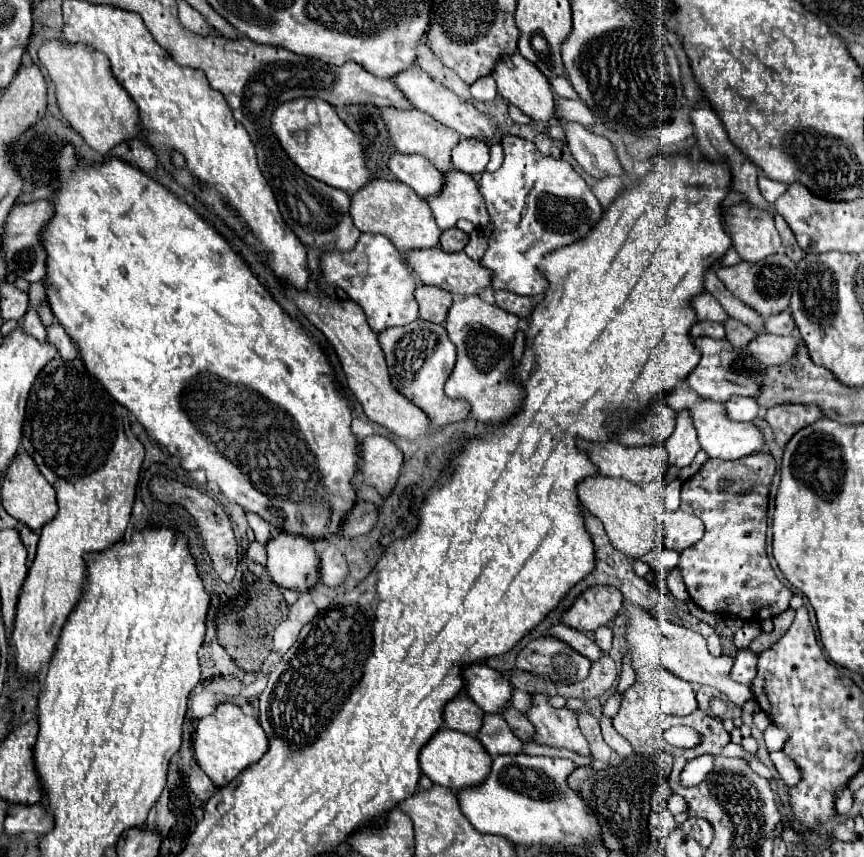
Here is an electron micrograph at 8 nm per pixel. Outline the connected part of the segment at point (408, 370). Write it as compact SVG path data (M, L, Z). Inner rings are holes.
M418 318L412 324L384 330L382 334L378 334L378 340L386 356L392 384L412 404L422 408L436 428L468 418L468 404L464 404L462 400L452 400L444 394L444 382L456 362L456 348L440 324L424 322Z

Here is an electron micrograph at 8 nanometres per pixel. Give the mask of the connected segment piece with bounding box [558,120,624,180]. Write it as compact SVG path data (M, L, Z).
M558 120L566 132L566 142L574 160L594 178L602 180L606 176L622 176L624 170L614 154L608 138L590 132L586 126L570 120Z

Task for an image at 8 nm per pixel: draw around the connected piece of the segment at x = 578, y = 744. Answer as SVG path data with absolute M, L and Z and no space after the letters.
M542 692L532 694L532 706L522 712L536 728L532 740L534 744L566 748L580 756L590 756L586 738L582 736L576 720L576 712L570 708L550 706L550 696Z

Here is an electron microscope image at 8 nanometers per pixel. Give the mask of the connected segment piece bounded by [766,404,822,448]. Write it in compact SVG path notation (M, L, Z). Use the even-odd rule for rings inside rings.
M784 404L770 408L766 412L766 422L774 432L774 440L780 448L788 444L788 440L804 426L816 422L820 418L820 410L812 408L812 404Z

